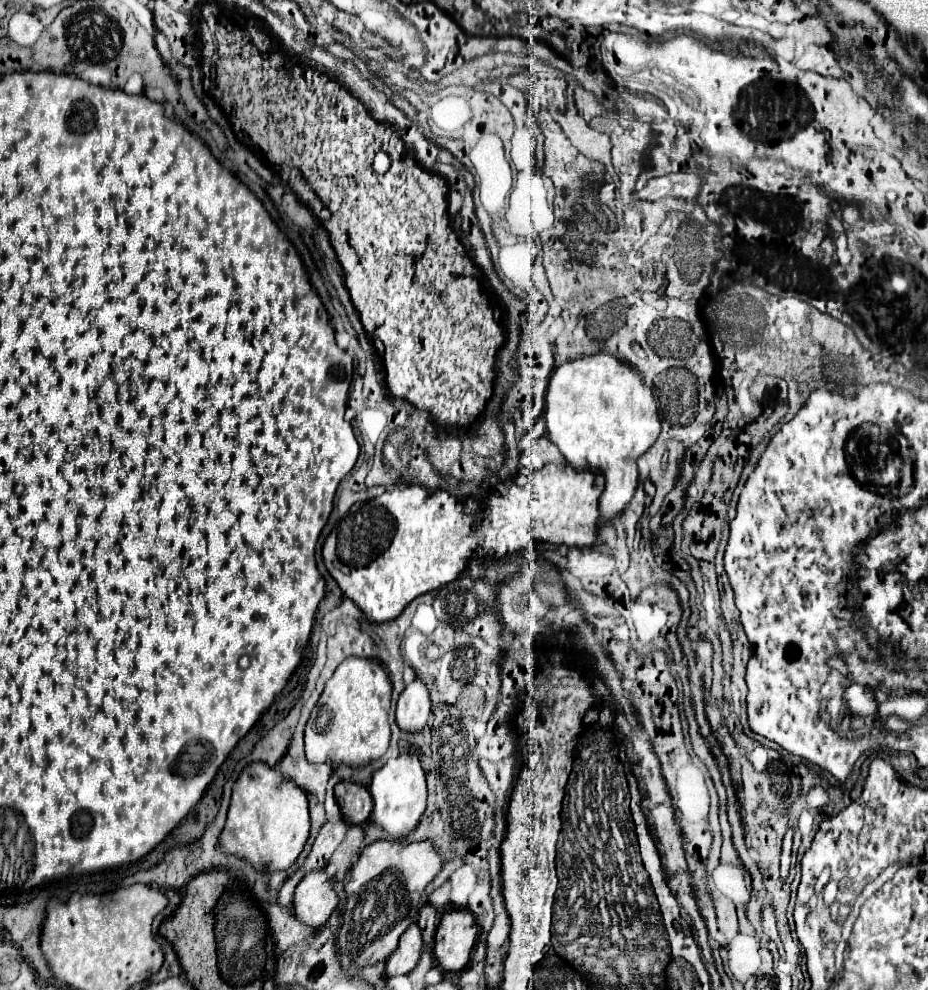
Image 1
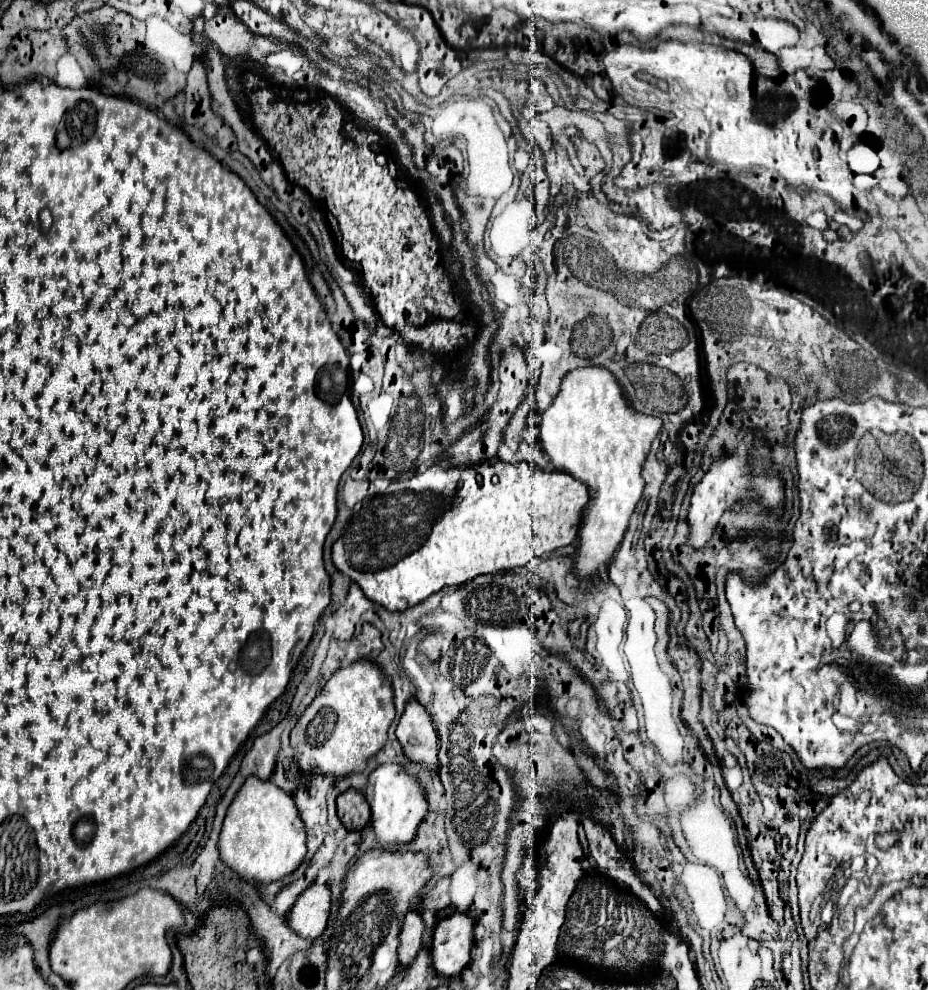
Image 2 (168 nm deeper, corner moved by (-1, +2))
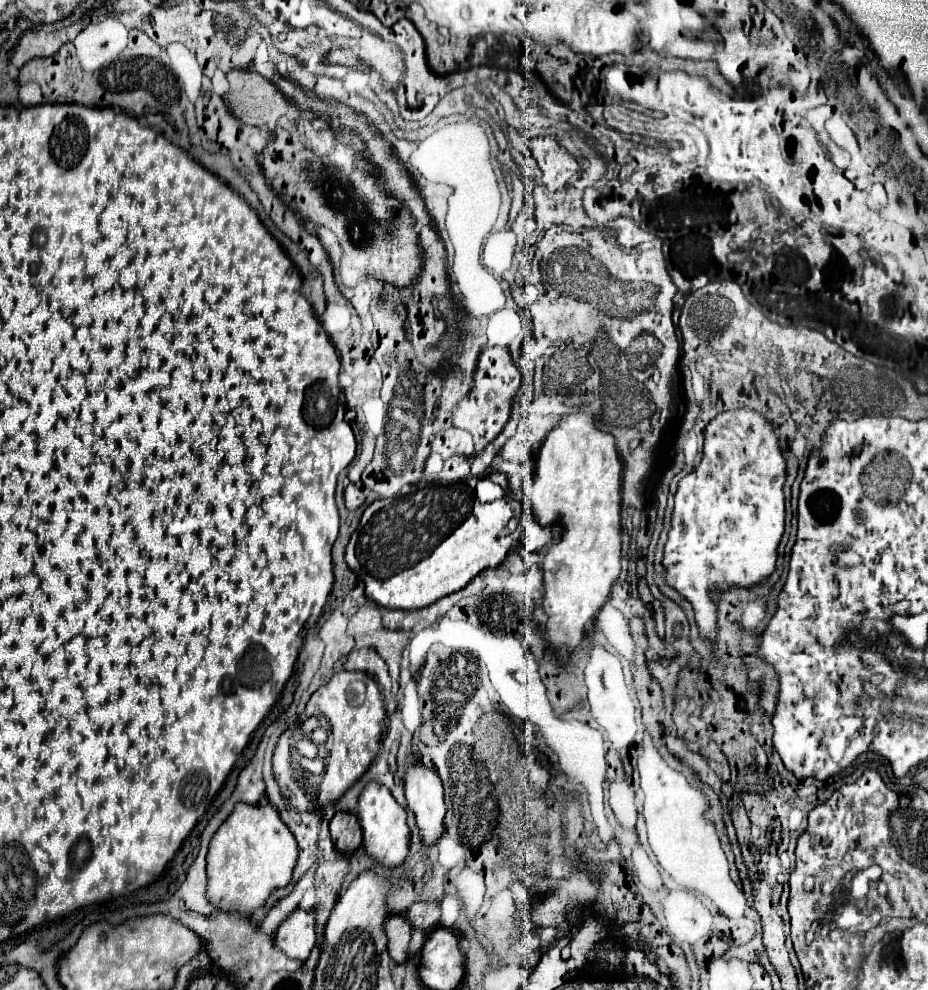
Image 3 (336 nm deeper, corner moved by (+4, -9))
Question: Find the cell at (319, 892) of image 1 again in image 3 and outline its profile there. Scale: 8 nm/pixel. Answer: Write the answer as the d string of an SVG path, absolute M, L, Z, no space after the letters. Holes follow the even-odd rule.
M297 908L287 920L279 926L275 934L275 944L289 958L307 960L311 948L315 946L315 912Z

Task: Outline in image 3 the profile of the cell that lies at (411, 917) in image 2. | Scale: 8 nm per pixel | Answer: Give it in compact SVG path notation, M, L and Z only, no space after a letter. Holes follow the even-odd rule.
M395 914L385 922L385 932L389 938L389 944L387 944L389 956L397 964L403 964L407 960L407 954L409 954L409 942L411 942L413 926L407 922L405 916Z

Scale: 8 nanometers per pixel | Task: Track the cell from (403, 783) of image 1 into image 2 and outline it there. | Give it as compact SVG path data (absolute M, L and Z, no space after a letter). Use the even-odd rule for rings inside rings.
M384 763L378 765L370 777L368 777L368 787L364 791L364 797L372 809L370 825L378 837L378 841L384 845L394 845L394 843L410 843L416 835L416 829L424 815L428 813L428 803L426 797L422 795L418 781L410 777L404 767L398 763Z

